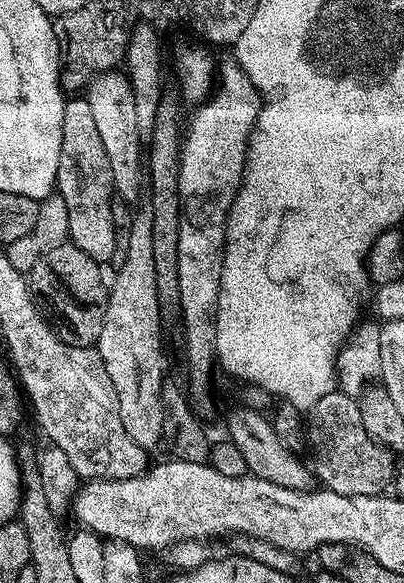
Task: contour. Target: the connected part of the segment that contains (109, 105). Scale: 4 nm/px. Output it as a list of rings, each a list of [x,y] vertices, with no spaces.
[[[110,70],[93,77],[87,85],[87,99],[91,106],[91,114],[95,118],[95,127],[99,129],[99,139],[103,142],[103,151],[107,154],[107,166],[111,166],[114,193],[120,199],[121,196],[125,200],[137,200],[140,196],[142,199],[143,138],[138,134],[138,123],[135,122],[135,94],[131,90],[126,73],[121,70]]]

